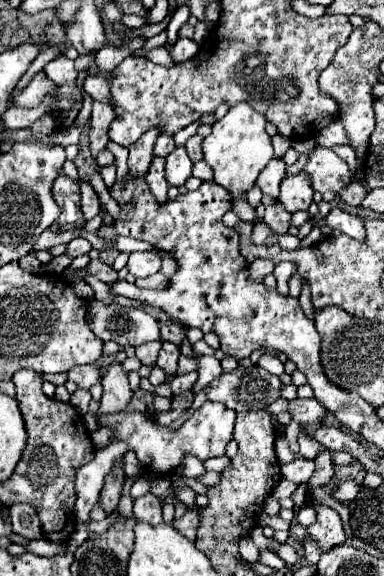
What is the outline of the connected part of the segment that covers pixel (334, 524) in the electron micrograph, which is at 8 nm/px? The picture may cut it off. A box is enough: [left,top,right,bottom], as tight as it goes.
[308,503,346,551]

